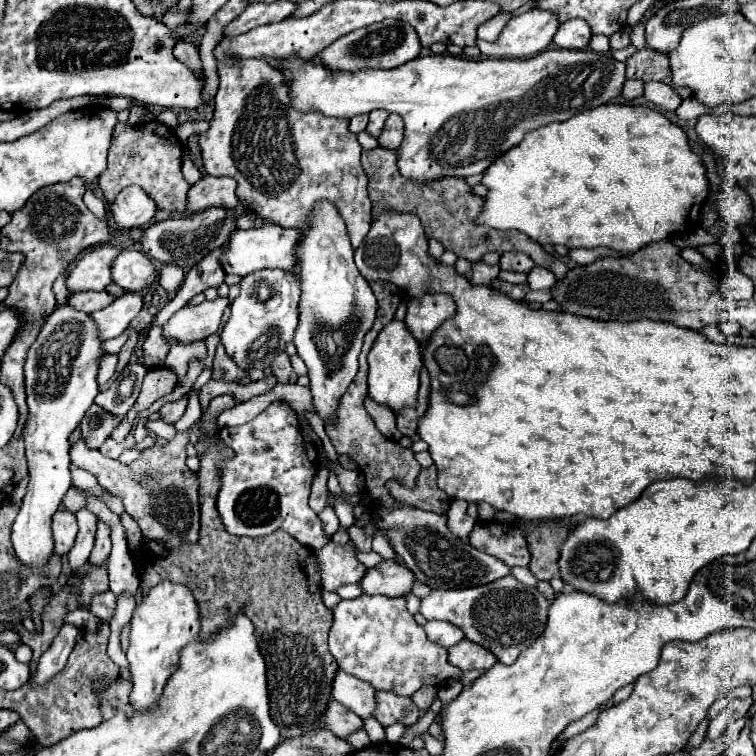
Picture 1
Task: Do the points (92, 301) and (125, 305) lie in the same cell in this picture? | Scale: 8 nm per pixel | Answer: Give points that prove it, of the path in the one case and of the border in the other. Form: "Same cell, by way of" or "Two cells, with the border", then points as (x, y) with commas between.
Two cells, with the border (92, 315), (94, 312), (97, 312), (98, 310), (110, 306), (110, 304), (112, 304), (112, 302), (114, 302), (114, 300), (116, 300), (117, 297)

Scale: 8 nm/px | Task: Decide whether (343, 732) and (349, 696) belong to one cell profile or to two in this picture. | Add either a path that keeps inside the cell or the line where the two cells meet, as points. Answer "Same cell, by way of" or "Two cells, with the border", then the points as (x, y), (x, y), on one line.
Two cells, with the border (332, 698), (336, 700), (336, 702), (343, 704), (346, 708), (348, 708), (348, 710), (355, 712), (358, 716), (361, 716), (364, 719)

